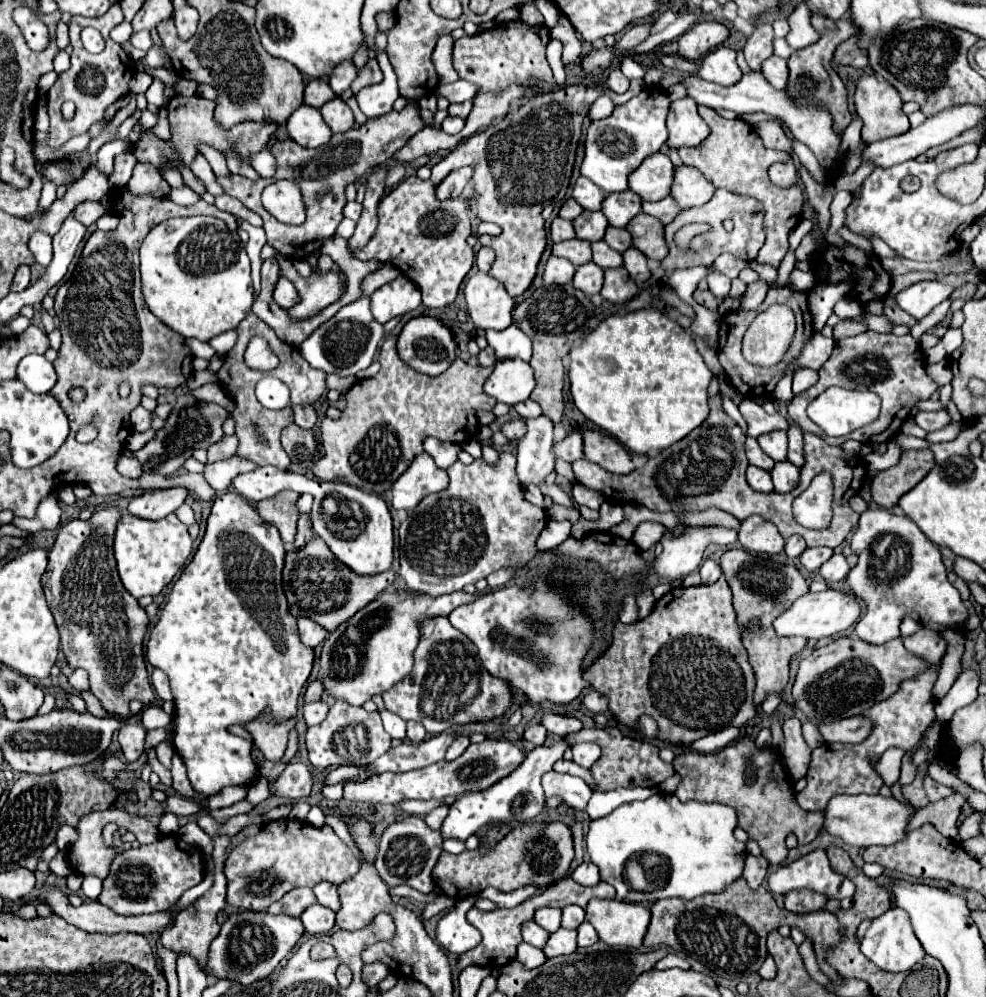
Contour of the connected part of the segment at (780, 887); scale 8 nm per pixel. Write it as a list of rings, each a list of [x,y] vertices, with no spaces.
[[[825,850],[809,852],[807,856],[777,868],[769,874],[767,884],[773,894],[787,894],[799,888],[811,888],[837,900],[855,894],[855,884],[831,868]]]

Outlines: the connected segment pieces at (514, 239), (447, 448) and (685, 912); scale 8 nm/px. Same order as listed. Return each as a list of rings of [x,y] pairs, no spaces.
[[[631,82],[629,90],[621,96],[611,92],[605,84],[577,84],[535,94],[527,98],[519,110],[509,112],[485,132],[477,132],[461,142],[431,169],[433,186],[439,186],[443,178],[460,167],[471,166],[475,170],[473,194],[469,196],[473,204],[469,202],[469,206],[479,220],[495,222],[503,230],[499,236],[483,236],[481,244],[495,250],[497,258],[489,274],[499,278],[511,296],[521,296],[533,284],[537,264],[547,246],[545,218],[541,216],[543,204],[551,204],[553,198],[559,198],[559,194],[569,188],[581,140],[581,124],[589,106],[603,94],[607,94],[615,106],[623,106],[631,96],[639,94],[643,86],[643,82]]]
[[[427,438],[425,440],[425,452],[433,456],[437,466],[447,470],[451,464],[457,462],[457,454],[461,452],[461,446],[453,444],[453,442],[441,442],[437,438]]]
[[[743,878],[731,884],[725,892],[705,894],[695,900],[665,898],[651,906],[651,924],[645,934],[645,946],[667,944],[675,954],[685,956],[693,970],[705,972],[707,976],[741,980],[743,976],[757,972],[757,964],[765,960],[765,940],[771,930],[779,926],[799,926],[807,938],[813,940],[817,958],[823,954],[823,946],[833,946],[843,936],[835,914],[819,910],[809,914],[791,914],[775,904],[769,890],[759,886],[751,890]]]

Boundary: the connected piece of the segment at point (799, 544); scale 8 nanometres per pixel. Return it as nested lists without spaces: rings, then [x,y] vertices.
[[[791,536],[791,538],[785,542],[785,554],[787,554],[789,558],[801,556],[805,548],[807,548],[807,544],[805,544],[805,540],[803,540],[801,536]]]

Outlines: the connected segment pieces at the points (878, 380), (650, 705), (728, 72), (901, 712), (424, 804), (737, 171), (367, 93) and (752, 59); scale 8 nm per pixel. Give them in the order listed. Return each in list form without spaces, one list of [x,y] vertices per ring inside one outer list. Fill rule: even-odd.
[[[867,330],[859,336],[853,338],[841,338],[835,340],[835,348],[831,358],[823,364],[819,370],[819,382],[809,388],[807,392],[795,396],[789,402],[789,418],[801,426],[803,432],[815,432],[823,436],[829,444],[843,444],[847,440],[857,440],[857,442],[867,442],[867,444],[881,444],[889,442],[895,438],[901,430],[901,424],[907,420],[909,410],[919,402],[919,400],[929,400],[939,386],[927,376],[925,372],[925,354],[919,350],[919,344],[911,334],[907,336],[895,336],[895,334],[879,334],[873,330]],[[829,386],[845,386],[851,390],[871,390],[881,398],[881,414],[875,422],[865,426],[863,430],[857,430],[849,434],[847,438],[827,438],[821,434],[819,426],[809,420],[807,416],[807,406],[817,398],[821,392],[825,392]]]
[[[725,576],[713,584],[679,590],[673,588],[655,602],[655,608],[647,618],[629,626],[619,622],[613,630],[611,646],[591,668],[585,670],[585,678],[601,696],[607,698],[609,712],[623,726],[635,728],[639,718],[647,714],[657,722],[657,738],[673,746],[685,748],[695,740],[723,728],[741,728],[755,716],[755,676],[747,660],[747,650],[741,644],[741,630],[735,622],[731,590]]]
[[[719,46],[717,50],[711,50],[703,60],[699,68],[699,76],[707,82],[715,82],[719,86],[731,86],[741,80],[741,70],[737,66],[737,52],[725,46]]]
[[[921,628],[919,632],[915,632],[913,636],[903,638],[903,644],[909,652],[925,658],[929,662],[929,670],[925,670],[923,674],[919,674],[913,680],[907,680],[897,694],[893,694],[891,698],[887,698],[881,704],[875,704],[871,710],[865,712],[865,716],[869,716],[875,726],[871,736],[855,746],[819,746],[813,750],[811,756],[811,764],[809,764],[809,772],[807,772],[807,786],[801,794],[797,794],[797,802],[803,810],[825,810],[829,800],[837,794],[877,794],[879,788],[883,786],[881,776],[875,772],[873,762],[887,750],[887,748],[901,748],[901,750],[909,750],[913,748],[923,732],[927,730],[927,726],[935,720],[935,712],[933,712],[933,684],[937,680],[937,666],[939,660],[943,658],[945,650],[947,650],[947,640],[935,632],[935,630],[927,630]]]
[[[459,796],[456,797],[447,797],[442,800],[403,800],[401,804],[399,804],[399,808],[403,810],[403,812],[407,812],[407,814],[417,814],[417,816],[425,816],[427,812],[431,812],[437,806],[441,806],[442,803],[451,806]]]
[[[699,106],[699,114],[701,114],[701,118],[705,118],[707,126],[711,128],[711,134],[699,146],[679,150],[683,164],[699,168],[703,174],[707,174],[707,178],[711,178],[711,182],[715,182],[717,188],[727,188],[735,194],[747,194],[765,204],[767,242],[759,250],[757,260],[779,266],[781,260],[785,258],[785,254],[789,252],[789,234],[799,224],[799,220],[803,216],[803,208],[805,208],[805,192],[801,190],[801,186],[795,184],[789,188],[779,188],[779,186],[771,184],[771,180],[767,176],[767,168],[775,162],[787,162],[789,154],[765,148],[761,138],[755,132],[755,128],[745,120],[739,120],[739,118],[725,120],[707,106]]]
[[[377,52],[377,60],[379,60],[381,70],[385,74],[383,82],[367,86],[367,88],[357,92],[359,108],[367,118],[379,118],[379,116],[389,114],[393,110],[393,102],[399,98],[397,78],[395,78],[395,74],[391,70],[389,58],[385,56],[385,52]]]
[[[759,24],[751,38],[747,40],[743,54],[747,58],[747,64],[751,70],[761,72],[761,64],[773,54],[773,26],[771,24]]]

